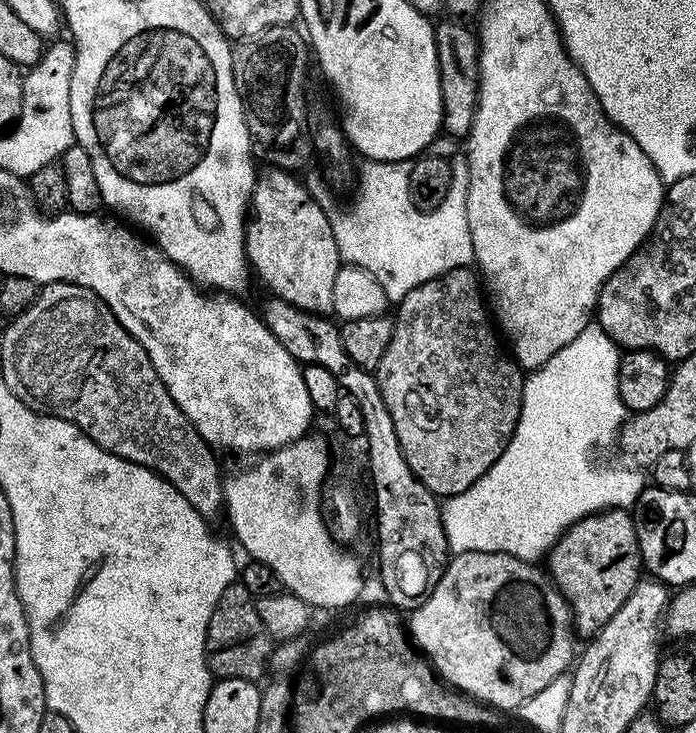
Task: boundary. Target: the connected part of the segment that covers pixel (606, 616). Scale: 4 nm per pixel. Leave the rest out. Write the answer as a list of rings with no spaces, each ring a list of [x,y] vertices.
[[[609,508],[595,512],[593,516],[583,516],[560,535],[552,551],[547,553],[547,560],[546,571],[568,600],[575,631],[581,637],[595,637],[602,626],[622,610],[622,602],[630,598],[642,579],[633,513],[622,508]]]

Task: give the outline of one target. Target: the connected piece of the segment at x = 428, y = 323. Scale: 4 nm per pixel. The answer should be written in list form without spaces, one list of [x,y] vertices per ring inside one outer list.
[[[471,267],[453,268],[452,271],[444,272],[430,282],[422,282],[422,286],[414,286],[414,290],[410,290],[410,294],[403,296],[395,308],[390,344],[386,346],[386,354],[382,354],[382,362],[378,362],[378,366],[374,369],[376,385],[386,410],[390,412],[390,419],[394,422],[394,431],[398,434],[398,442],[402,454],[406,458],[406,466],[410,466],[410,470],[414,470],[418,482],[422,482],[422,486],[429,488],[436,497],[457,496],[470,486],[474,486],[474,482],[478,482],[478,478],[482,478],[482,474],[486,474],[490,470],[490,466],[494,466],[494,462],[498,462],[498,458],[506,450],[520,417],[520,399],[524,393],[525,373],[505,349],[504,352],[500,349],[501,337],[490,319],[481,281]]]

